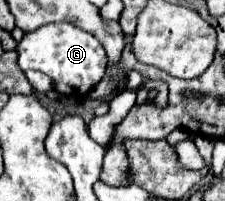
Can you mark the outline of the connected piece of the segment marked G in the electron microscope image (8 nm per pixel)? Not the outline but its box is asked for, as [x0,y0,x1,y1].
[16,22,108,98]

